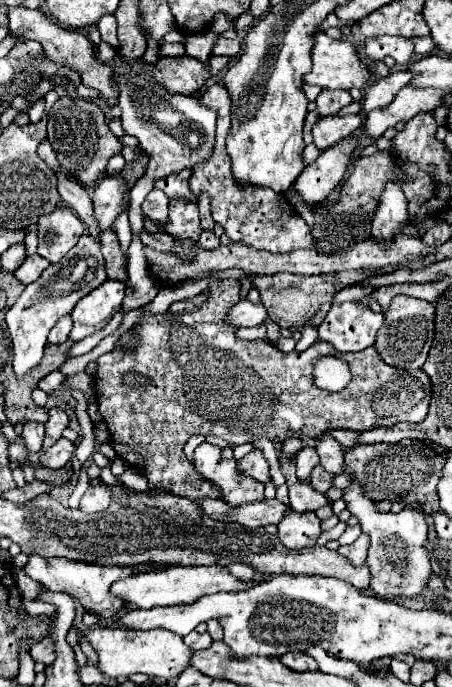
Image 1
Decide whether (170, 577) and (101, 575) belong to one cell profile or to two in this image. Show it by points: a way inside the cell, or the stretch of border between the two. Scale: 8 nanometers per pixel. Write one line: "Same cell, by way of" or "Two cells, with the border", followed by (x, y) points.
Two cells, with the border (127, 606), (118, 596), (110, 595), (111, 586), (115, 582), (123, 580), (123, 578), (134, 575), (134, 573), (159, 571), (163, 569), (163, 566)

